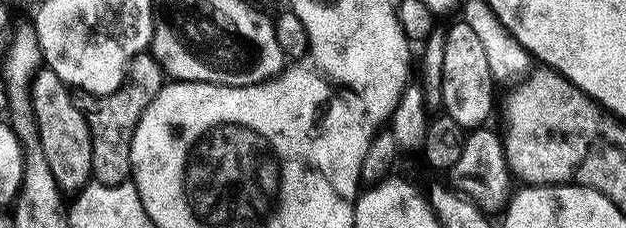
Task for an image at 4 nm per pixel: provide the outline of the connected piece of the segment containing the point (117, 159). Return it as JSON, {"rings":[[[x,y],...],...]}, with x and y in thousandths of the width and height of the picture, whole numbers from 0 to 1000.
{"rings":[[[240,228],[220,232],[203,281],[200,351],[195,373],[166,425],[157,425],[147,408],[131,399],[118,412],[123,469],[136,504],[142,539],[142,592],[145,596],[145,658],[149,662],[149,715],[145,768],[149,794],[165,811],[200,807],[209,776],[209,614],[216,588],[219,539],[238,461],[264,368],[260,303],[248,272]]]}

